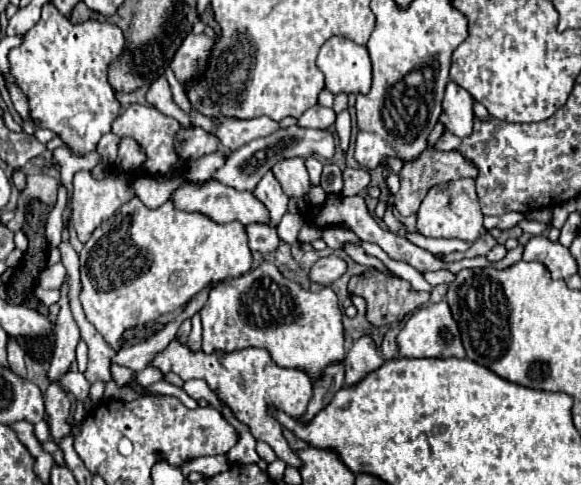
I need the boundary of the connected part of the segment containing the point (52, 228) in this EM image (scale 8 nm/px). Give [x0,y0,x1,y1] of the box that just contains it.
[47,184,67,247]

